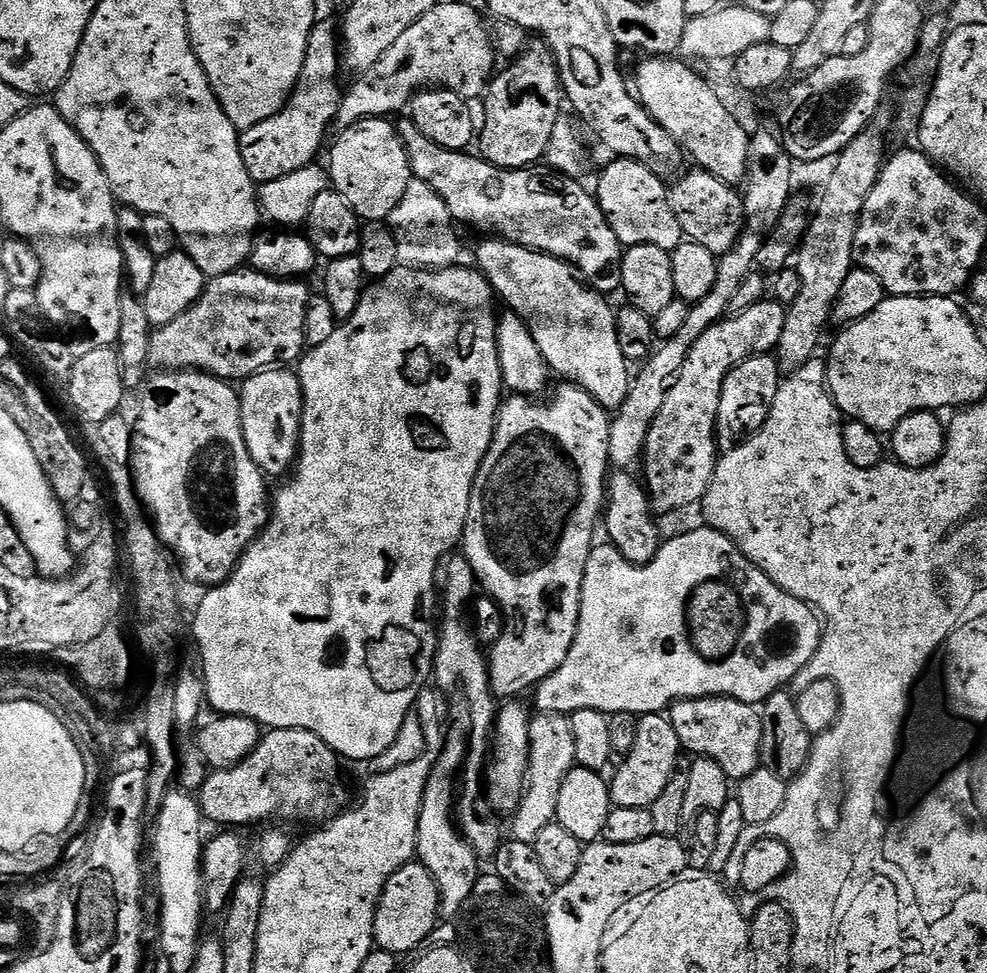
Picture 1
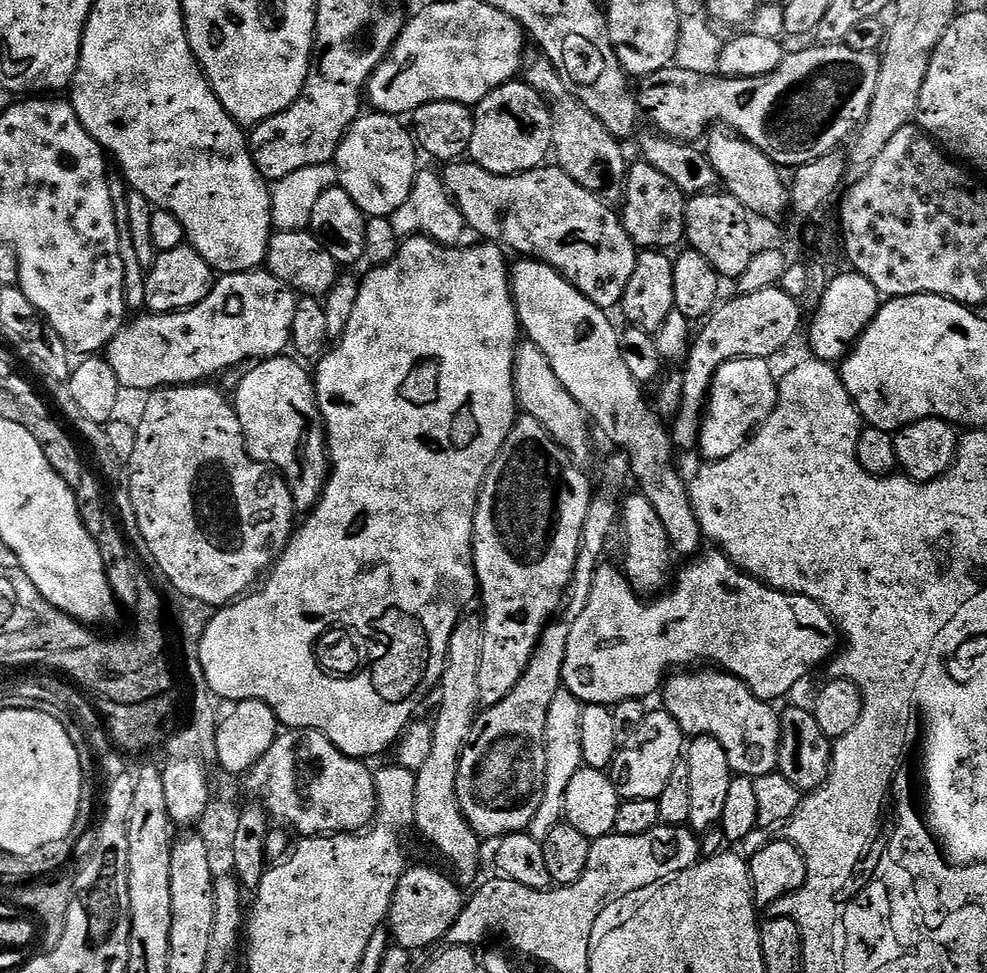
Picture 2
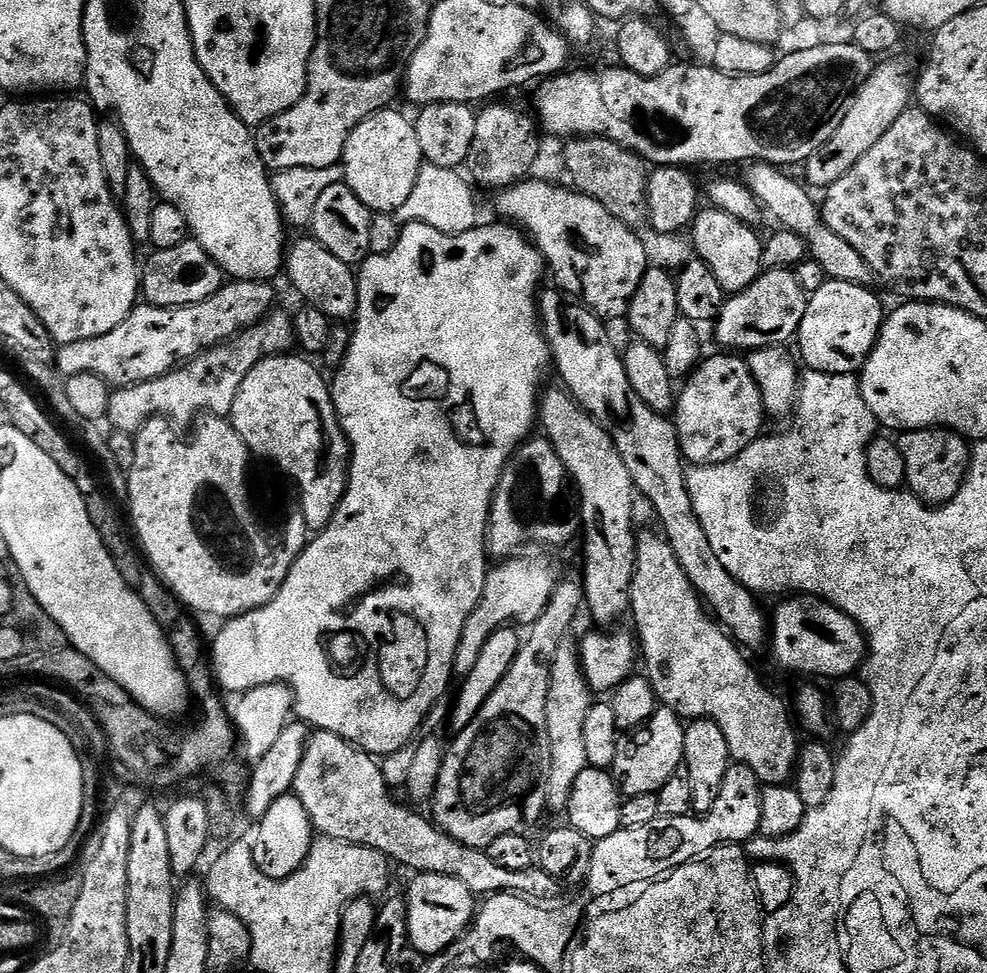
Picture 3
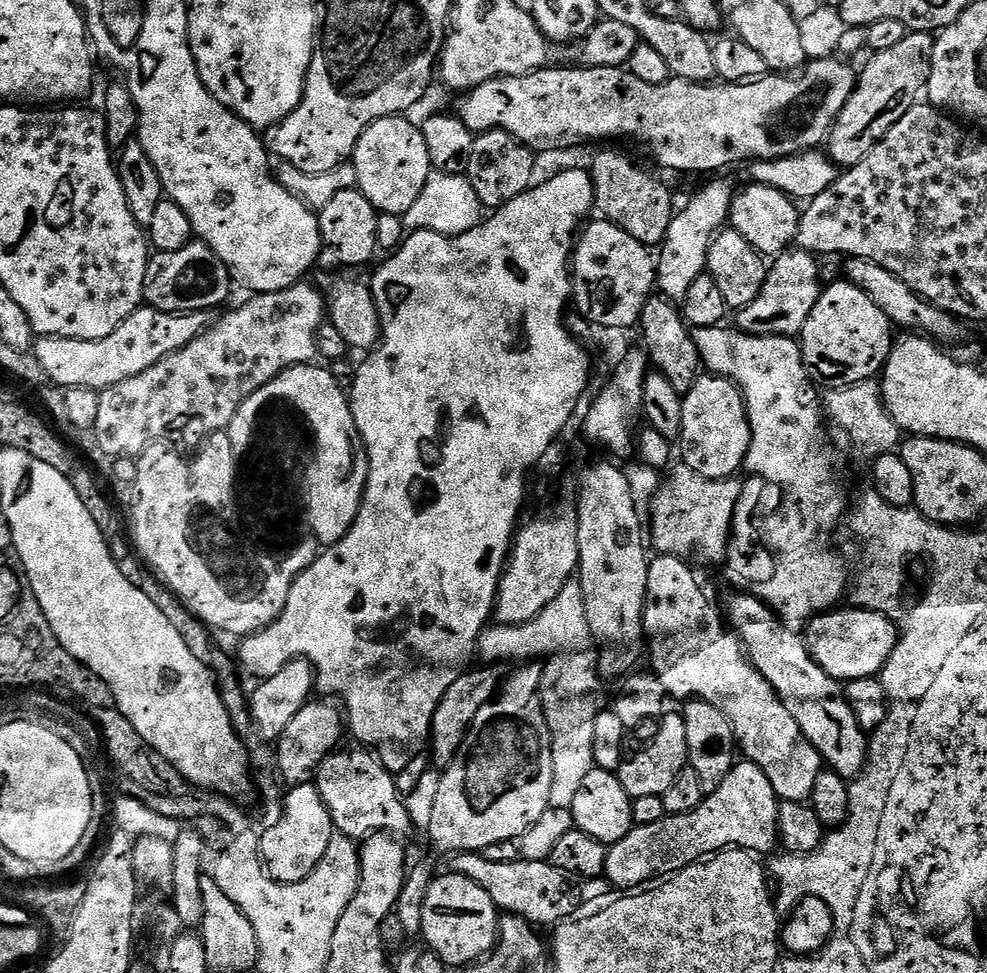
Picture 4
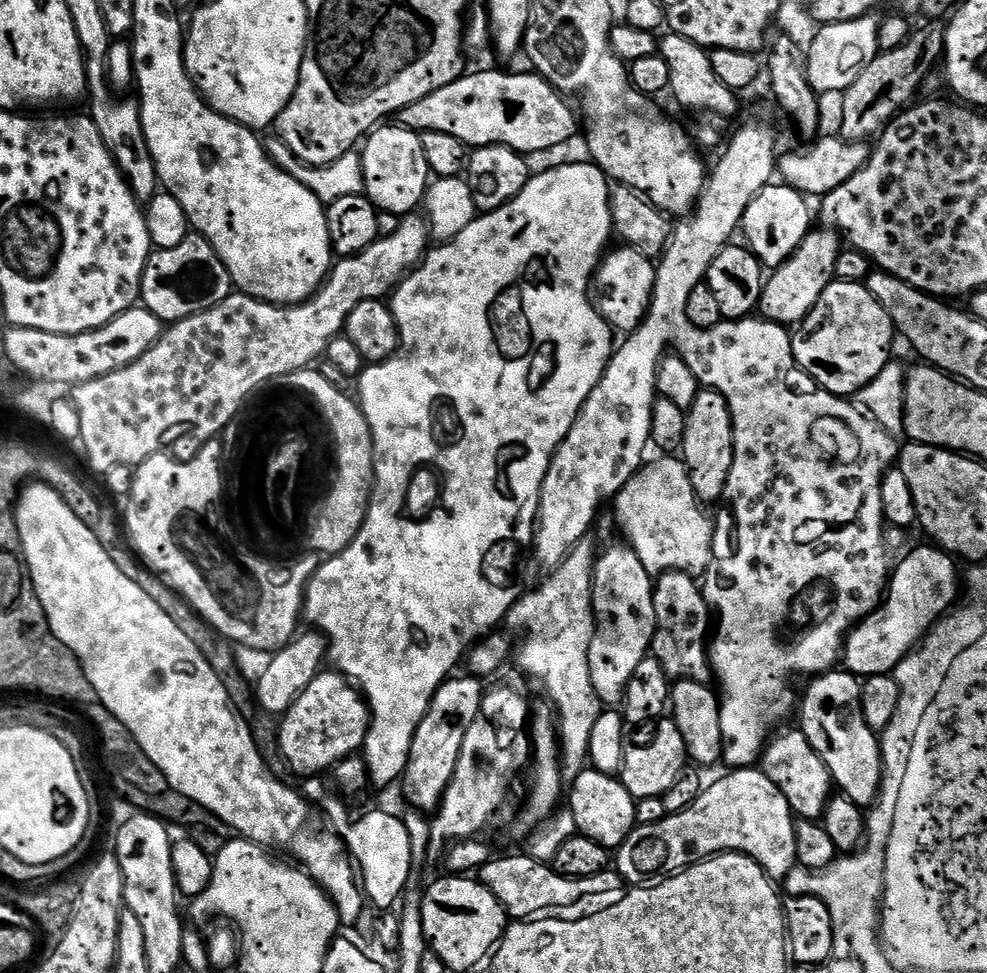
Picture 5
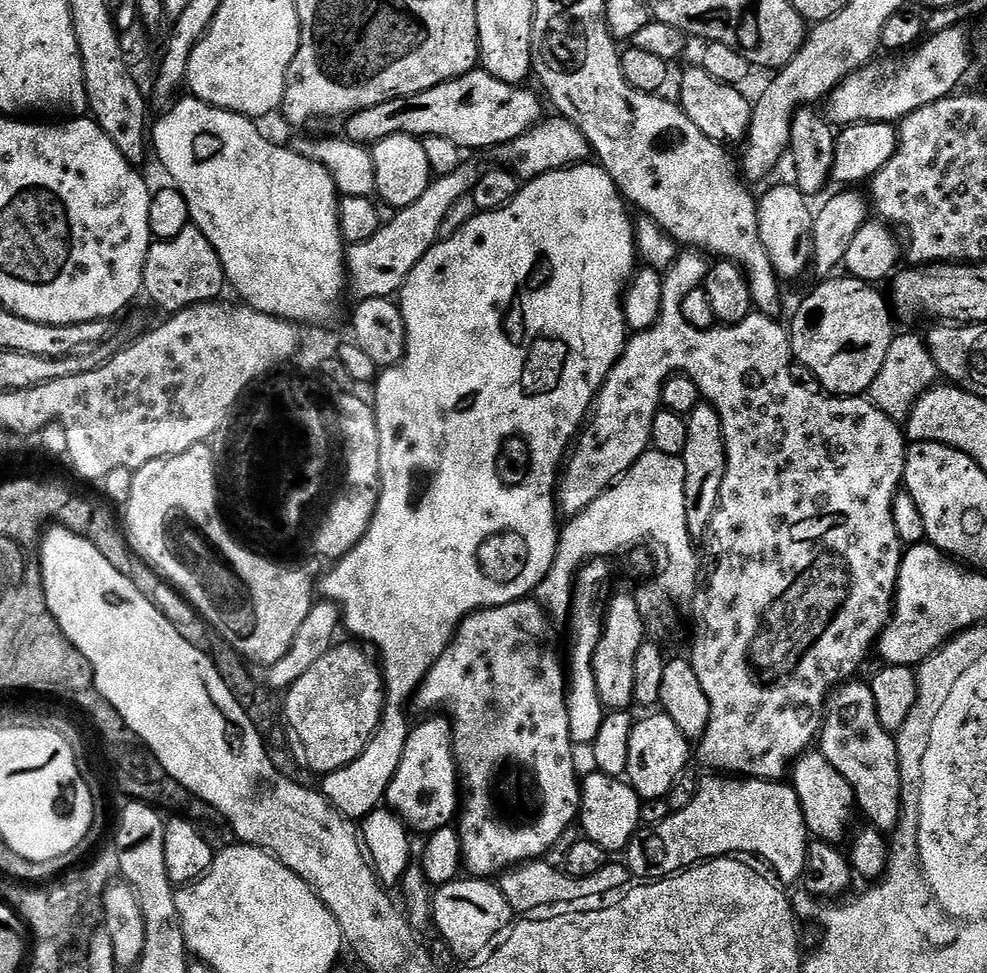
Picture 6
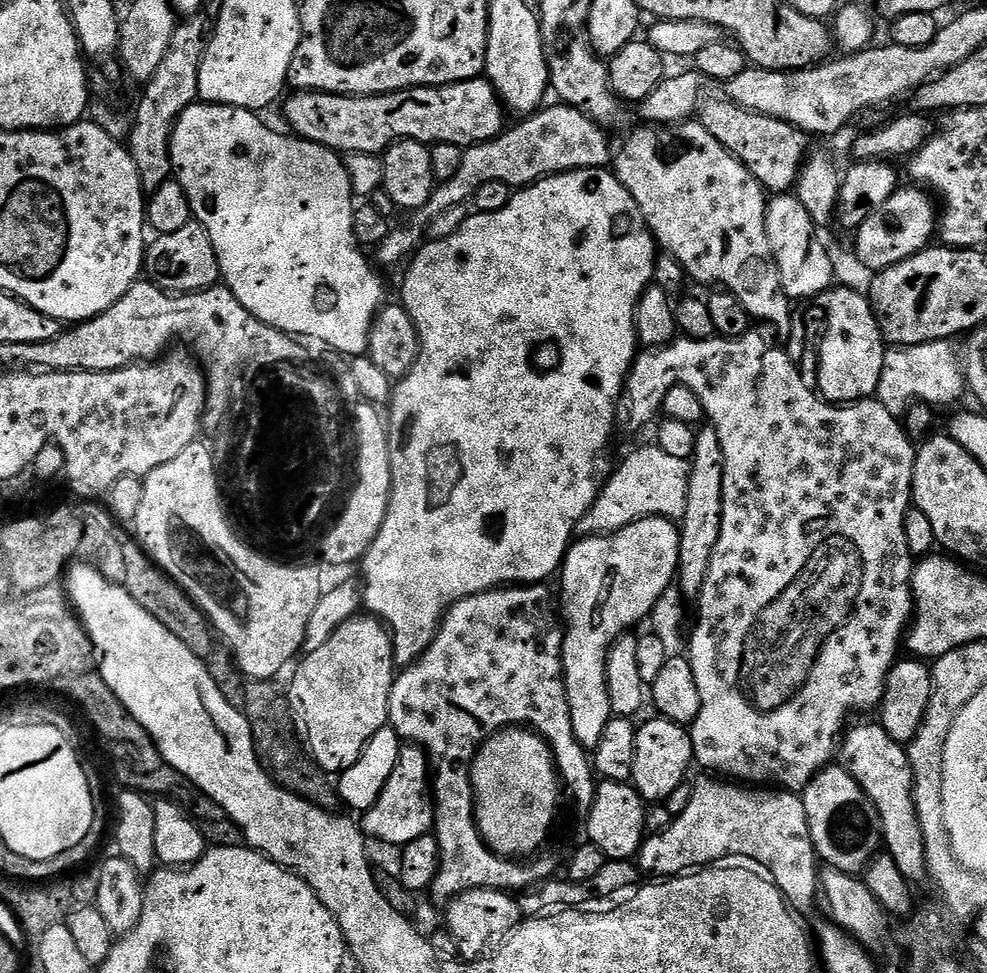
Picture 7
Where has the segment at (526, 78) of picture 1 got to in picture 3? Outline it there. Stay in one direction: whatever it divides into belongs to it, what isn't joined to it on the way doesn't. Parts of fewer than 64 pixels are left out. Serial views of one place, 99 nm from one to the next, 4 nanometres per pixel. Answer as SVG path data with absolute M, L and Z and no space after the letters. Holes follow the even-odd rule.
M492 102L479 109L474 146L468 155L466 168L467 171L472 171L471 179L477 185L480 183L484 188L503 190L529 179L532 168L541 159L541 133L538 131L537 121L529 113L528 117L526 113L519 112L508 104L496 103L500 102Z

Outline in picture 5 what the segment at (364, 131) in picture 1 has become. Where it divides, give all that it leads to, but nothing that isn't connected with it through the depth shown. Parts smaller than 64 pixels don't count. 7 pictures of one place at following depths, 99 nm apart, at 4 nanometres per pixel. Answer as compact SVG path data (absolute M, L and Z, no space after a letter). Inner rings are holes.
M388 126L377 127L362 144L360 161L364 171L364 192L379 211L403 218L423 205L430 183L428 163L426 154L422 154L420 133L403 126L384 127Z

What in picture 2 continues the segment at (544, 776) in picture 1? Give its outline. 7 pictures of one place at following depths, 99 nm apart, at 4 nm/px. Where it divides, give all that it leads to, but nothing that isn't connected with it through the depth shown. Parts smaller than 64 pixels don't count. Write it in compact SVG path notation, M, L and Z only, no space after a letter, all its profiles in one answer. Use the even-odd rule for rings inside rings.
M567 690L554 694L554 702L550 702L550 714L546 714L546 734L544 735L544 749L546 750L546 786L542 794L542 806L538 806L538 814L530 822L526 832L534 839L543 842L550 838L554 826L564 820L566 810L566 786L570 786L570 778L578 774L585 767L582 754L582 718L584 708L580 700L574 698Z

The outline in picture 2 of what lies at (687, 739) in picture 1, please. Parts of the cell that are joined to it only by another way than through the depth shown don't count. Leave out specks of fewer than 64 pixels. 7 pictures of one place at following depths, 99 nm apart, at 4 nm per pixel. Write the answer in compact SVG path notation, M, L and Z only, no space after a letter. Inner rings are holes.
M680 670L665 679L663 692L663 711L678 722L685 737L713 736L722 750L726 750L736 776L755 778L779 769L780 717L777 709L772 709L775 707L769 701L758 699L739 676L719 670Z

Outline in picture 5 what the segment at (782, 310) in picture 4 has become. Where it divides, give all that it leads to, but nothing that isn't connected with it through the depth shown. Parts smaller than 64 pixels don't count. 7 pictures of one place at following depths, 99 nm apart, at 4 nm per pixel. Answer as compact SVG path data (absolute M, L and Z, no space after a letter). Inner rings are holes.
M823 231L809 232L802 246L798 246L798 250L794 250L794 254L782 267L775 269L765 279L758 309L763 319L785 326L799 325L800 321L808 317L810 310L814 310L826 286L836 279L836 263L842 251L842 240L835 231Z

